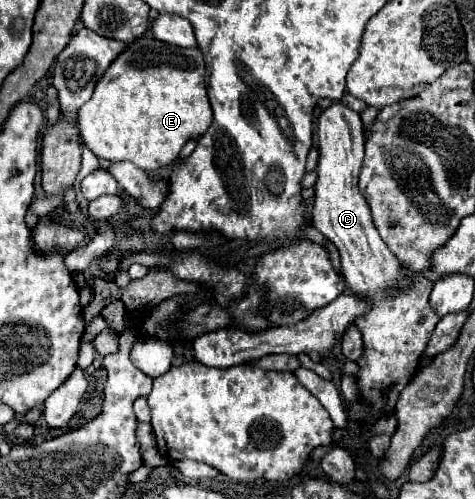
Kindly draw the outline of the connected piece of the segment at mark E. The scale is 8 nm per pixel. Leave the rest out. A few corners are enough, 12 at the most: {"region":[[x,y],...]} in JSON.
{"region":[[127,45],[79,109],[83,143],[143,171],[213,111],[199,49]]}

